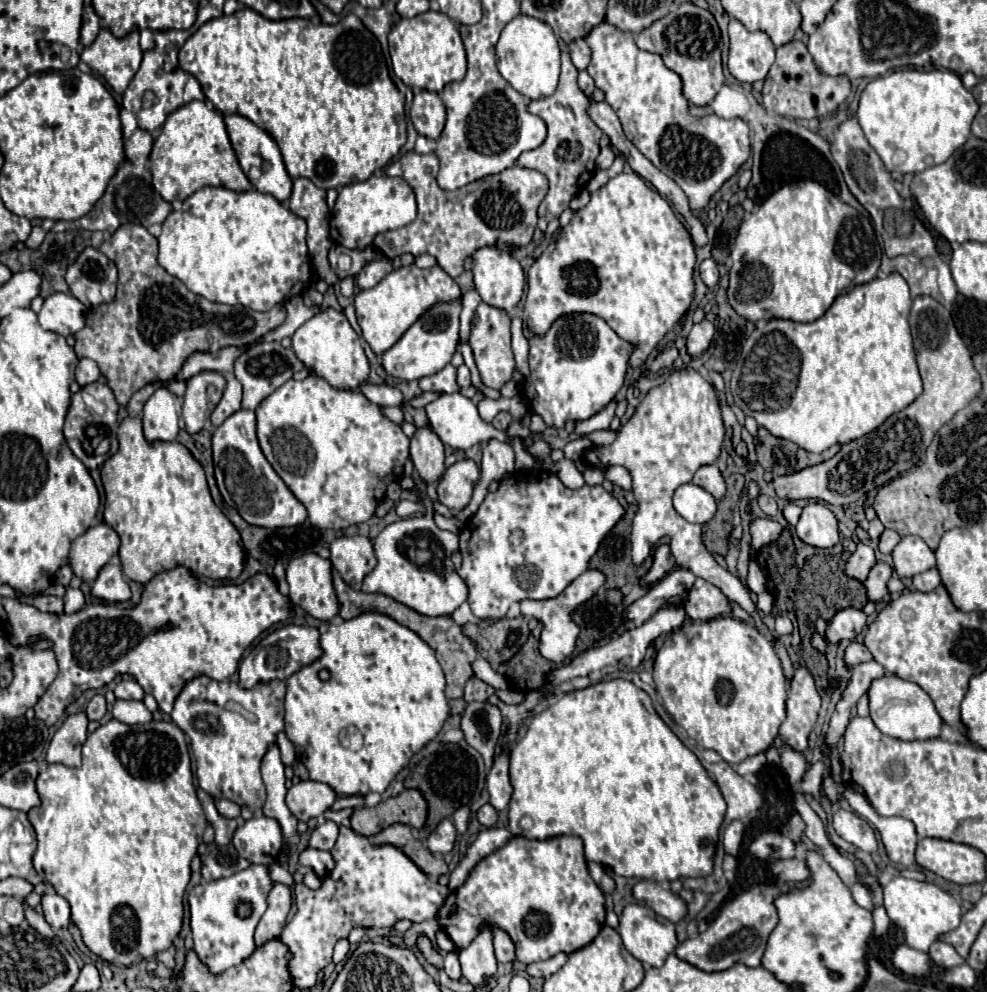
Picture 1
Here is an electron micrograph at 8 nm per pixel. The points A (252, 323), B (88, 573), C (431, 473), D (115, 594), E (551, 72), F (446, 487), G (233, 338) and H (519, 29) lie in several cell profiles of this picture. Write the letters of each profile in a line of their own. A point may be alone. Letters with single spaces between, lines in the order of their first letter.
A G
B
C
D
E H
F

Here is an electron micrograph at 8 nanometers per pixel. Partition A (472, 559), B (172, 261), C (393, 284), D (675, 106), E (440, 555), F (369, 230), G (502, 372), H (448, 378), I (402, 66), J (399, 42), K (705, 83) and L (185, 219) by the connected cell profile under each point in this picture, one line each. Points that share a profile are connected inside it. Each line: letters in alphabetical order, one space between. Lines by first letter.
A
B L
C
D
E
F
G
H
I J
K

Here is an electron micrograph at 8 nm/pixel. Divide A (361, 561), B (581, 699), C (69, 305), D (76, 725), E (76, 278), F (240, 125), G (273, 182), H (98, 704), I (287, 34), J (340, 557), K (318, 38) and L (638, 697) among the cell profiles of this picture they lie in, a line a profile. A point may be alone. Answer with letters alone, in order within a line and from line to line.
A J
B L
C
D
E
F G
H
I K

